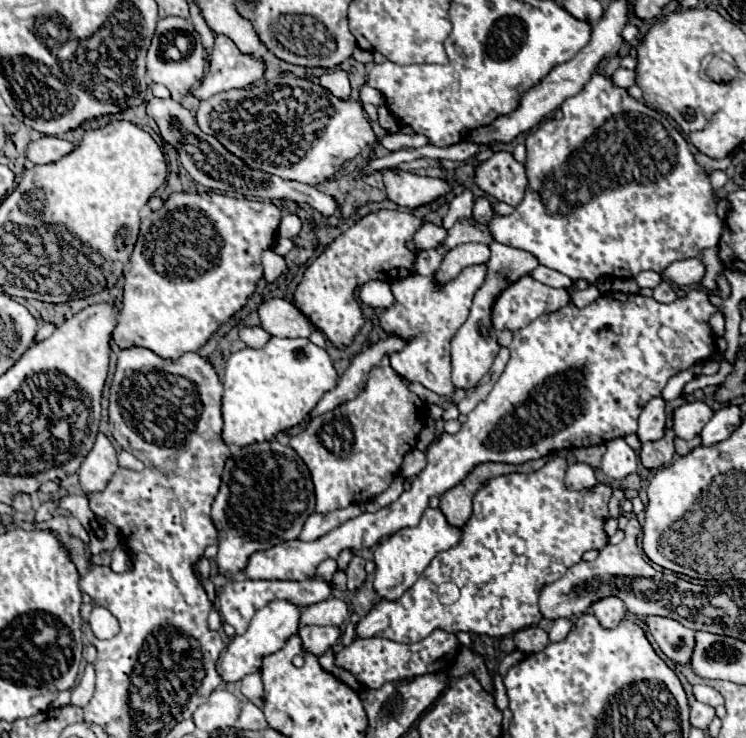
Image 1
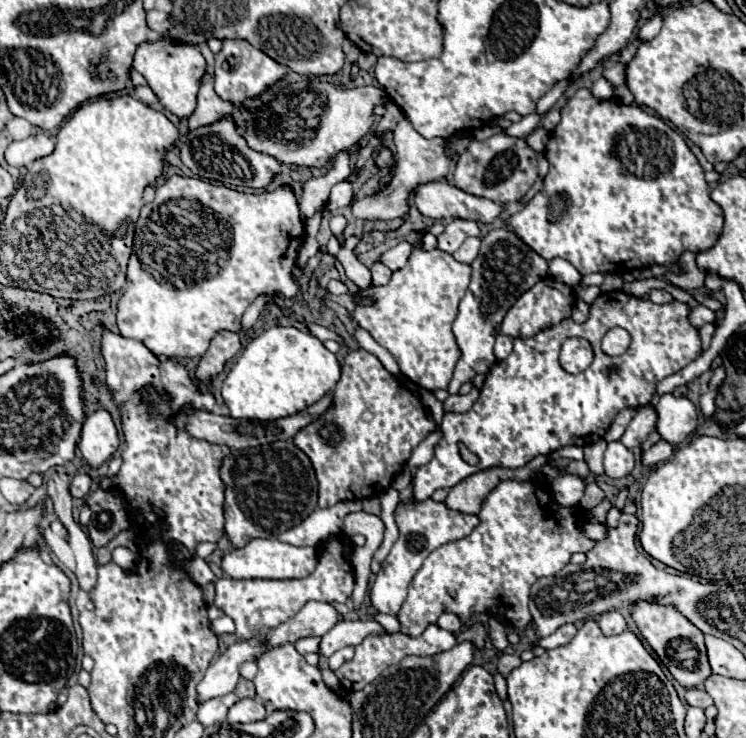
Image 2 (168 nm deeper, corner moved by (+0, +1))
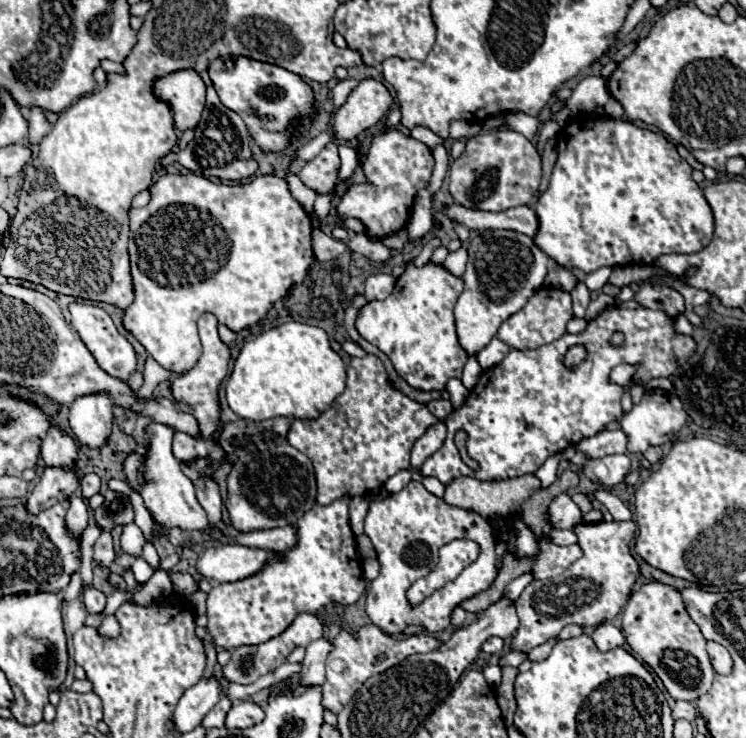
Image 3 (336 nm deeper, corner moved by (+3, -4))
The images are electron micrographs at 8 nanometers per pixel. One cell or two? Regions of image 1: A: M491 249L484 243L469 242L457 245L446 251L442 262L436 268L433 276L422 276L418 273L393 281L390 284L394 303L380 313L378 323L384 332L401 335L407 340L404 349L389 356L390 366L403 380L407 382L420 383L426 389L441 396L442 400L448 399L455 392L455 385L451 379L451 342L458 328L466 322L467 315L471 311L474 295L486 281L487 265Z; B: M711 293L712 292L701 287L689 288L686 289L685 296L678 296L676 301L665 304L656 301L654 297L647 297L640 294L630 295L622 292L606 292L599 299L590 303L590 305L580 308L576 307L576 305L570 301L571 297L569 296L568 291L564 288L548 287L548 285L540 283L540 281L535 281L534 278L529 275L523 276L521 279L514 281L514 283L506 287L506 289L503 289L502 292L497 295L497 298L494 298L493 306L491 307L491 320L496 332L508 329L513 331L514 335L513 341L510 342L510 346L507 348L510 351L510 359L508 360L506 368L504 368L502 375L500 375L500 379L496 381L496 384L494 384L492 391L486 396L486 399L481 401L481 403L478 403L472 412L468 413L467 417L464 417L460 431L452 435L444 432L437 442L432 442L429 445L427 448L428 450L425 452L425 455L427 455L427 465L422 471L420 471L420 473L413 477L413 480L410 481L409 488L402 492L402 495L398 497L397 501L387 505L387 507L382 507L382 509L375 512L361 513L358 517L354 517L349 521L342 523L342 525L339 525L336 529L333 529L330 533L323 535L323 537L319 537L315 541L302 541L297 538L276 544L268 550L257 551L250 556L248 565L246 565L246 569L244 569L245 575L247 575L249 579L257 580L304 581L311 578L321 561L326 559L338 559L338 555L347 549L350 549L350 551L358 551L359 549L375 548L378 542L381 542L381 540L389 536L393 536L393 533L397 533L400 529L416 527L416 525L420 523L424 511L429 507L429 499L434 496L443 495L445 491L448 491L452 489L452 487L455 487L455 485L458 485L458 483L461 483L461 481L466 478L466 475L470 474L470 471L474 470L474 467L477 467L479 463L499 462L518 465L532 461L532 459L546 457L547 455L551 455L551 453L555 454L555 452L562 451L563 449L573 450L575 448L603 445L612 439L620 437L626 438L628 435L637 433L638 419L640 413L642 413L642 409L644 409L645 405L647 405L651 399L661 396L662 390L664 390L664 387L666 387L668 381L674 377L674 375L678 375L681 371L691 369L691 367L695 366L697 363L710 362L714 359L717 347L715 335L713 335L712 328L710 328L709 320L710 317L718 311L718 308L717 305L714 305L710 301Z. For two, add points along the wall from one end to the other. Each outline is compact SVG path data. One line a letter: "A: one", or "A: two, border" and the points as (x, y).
A: two, border (485, 263), (469, 264), (443, 285), (439, 285), (434, 280), (434, 276)
B: two, border (569, 301), (556, 310), (540, 314), (528, 324), (513, 332)

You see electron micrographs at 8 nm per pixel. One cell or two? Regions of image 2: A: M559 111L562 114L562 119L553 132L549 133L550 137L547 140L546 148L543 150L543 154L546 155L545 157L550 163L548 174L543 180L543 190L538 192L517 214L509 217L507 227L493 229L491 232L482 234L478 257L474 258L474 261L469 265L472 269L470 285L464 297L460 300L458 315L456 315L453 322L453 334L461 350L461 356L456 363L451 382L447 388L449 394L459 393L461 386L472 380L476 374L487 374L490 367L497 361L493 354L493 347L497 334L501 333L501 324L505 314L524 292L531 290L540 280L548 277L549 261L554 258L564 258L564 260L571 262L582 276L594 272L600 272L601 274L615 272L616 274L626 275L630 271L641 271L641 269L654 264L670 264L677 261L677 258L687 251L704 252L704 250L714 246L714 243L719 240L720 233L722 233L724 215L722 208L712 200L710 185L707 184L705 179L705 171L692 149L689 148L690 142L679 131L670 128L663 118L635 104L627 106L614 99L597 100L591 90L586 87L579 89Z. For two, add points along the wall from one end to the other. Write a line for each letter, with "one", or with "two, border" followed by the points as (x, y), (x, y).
A: two, border (508, 225), (531, 249), (548, 261)

